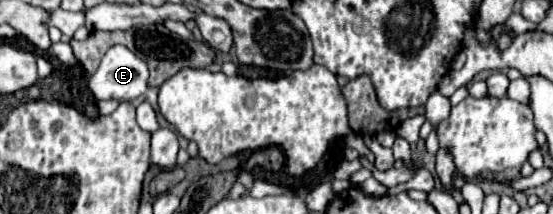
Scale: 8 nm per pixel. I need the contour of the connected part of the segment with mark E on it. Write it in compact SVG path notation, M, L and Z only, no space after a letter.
M123 45L111 47L87 81L97 99L133 101L149 89L149 67Z

